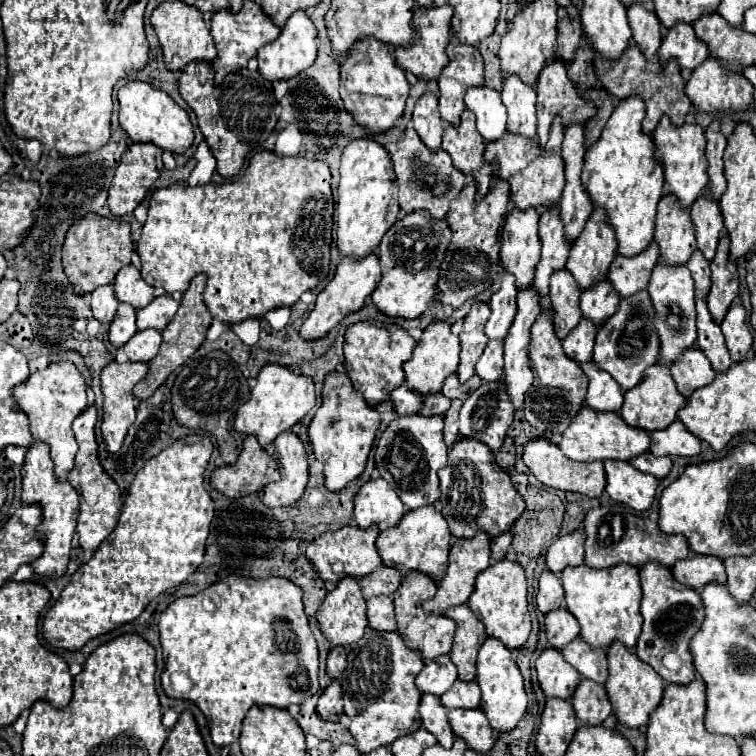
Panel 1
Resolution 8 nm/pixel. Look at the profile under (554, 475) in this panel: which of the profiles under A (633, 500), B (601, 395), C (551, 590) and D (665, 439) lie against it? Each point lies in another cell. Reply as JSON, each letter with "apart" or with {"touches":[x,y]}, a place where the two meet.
{"A":{"touches":[605,476]},"B":"apart","C":"apart","D":"apart"}

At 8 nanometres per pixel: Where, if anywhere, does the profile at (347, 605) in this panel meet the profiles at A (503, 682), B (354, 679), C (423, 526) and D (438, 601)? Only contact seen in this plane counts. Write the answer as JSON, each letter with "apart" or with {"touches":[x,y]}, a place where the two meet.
{"A":"apart","B":{"touches":[361,637]},"C":"apart","D":"apart"}

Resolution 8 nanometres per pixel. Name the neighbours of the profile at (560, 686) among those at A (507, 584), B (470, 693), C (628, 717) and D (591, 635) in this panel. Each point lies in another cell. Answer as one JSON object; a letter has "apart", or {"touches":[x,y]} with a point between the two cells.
{"A":"apart","B":"apart","C":"apart","D":"apart"}

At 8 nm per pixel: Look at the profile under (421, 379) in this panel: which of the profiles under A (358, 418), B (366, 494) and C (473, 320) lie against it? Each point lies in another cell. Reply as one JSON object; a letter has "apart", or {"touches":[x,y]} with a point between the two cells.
{"A":"apart","B":"apart","C":{"touches":[459,352]}}

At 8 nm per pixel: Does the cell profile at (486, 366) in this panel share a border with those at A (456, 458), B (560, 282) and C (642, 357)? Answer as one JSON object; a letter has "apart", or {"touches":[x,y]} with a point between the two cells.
{"A":"apart","B":"apart","C":"apart"}

